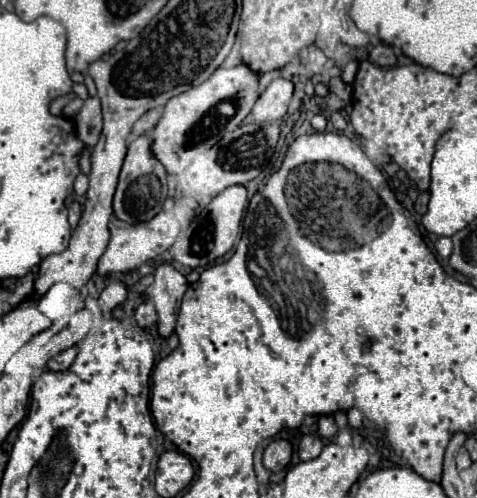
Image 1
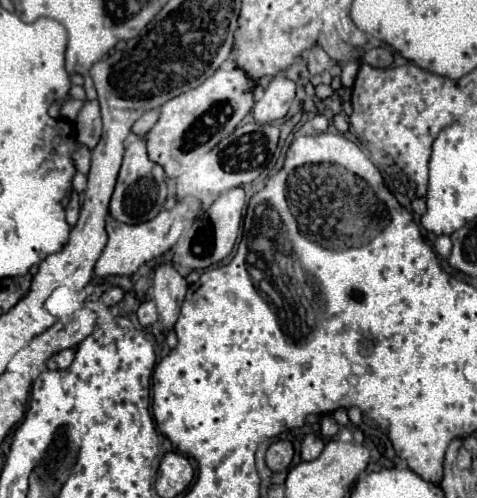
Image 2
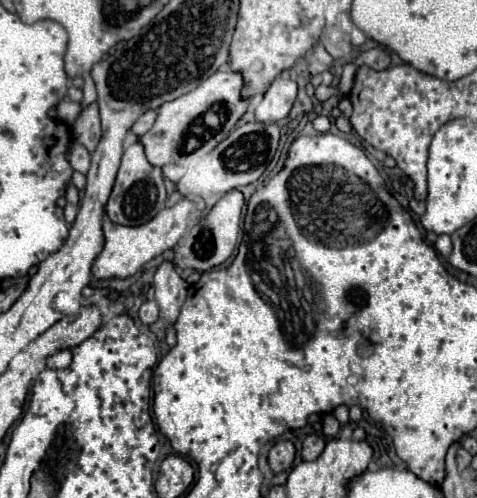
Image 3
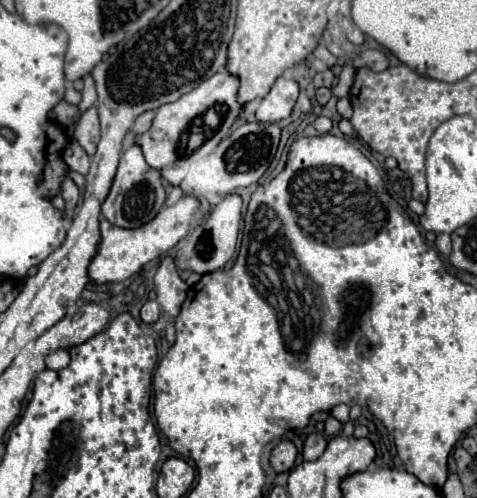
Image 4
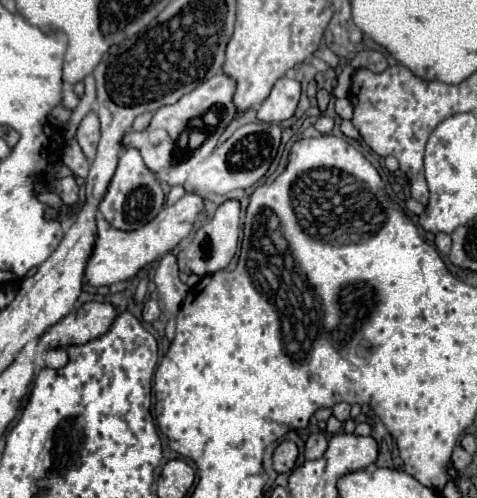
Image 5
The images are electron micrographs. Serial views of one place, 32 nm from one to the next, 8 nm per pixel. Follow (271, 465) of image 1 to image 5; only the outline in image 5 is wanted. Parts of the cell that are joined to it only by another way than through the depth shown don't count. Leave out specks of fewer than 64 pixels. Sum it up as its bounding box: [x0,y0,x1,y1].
[272,440,298,472]

